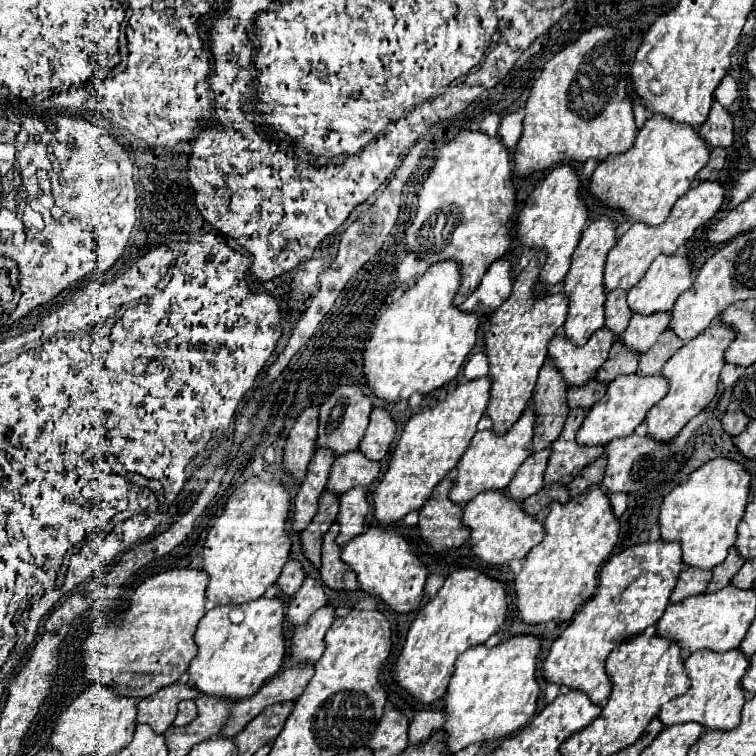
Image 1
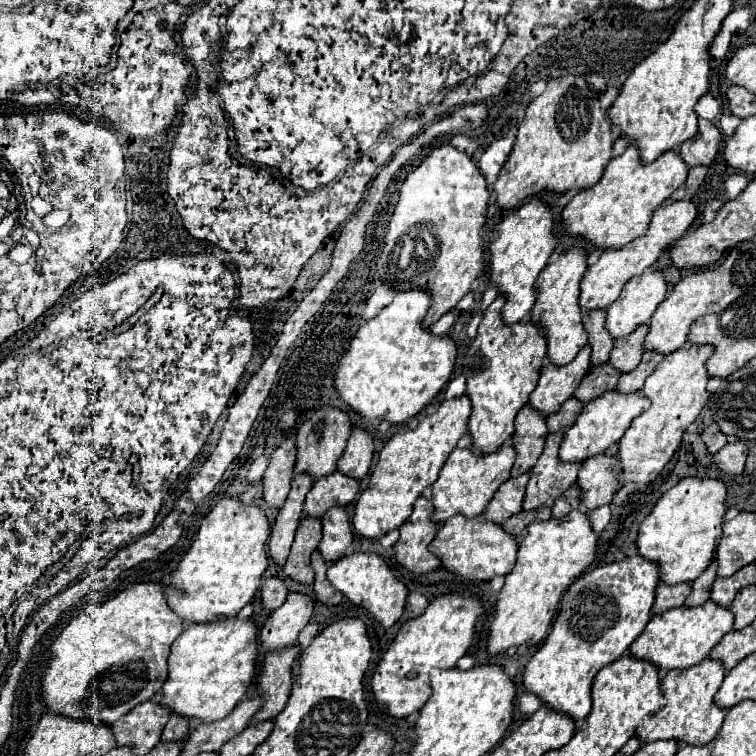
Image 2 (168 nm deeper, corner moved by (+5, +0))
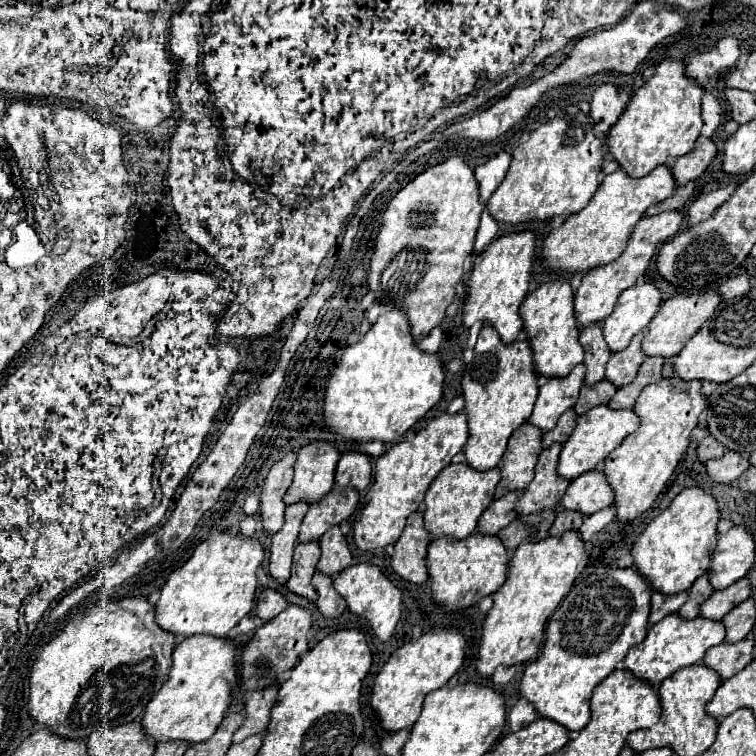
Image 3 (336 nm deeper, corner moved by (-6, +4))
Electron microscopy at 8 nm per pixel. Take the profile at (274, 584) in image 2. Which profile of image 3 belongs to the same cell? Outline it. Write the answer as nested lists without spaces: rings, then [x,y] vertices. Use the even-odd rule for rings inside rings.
[[[267,589],[259,595],[257,599],[257,607],[255,607],[255,615],[261,617],[263,621],[271,621],[273,617],[277,617],[283,609],[287,607],[287,601],[283,595],[279,595],[273,589]]]

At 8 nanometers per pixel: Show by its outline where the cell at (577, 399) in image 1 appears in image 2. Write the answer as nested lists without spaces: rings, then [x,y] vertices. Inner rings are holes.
[[[570,397],[568,401],[564,401],[564,405],[556,413],[548,415],[548,419],[546,419],[548,431],[552,433],[552,431],[560,431],[560,429],[566,429],[566,427],[574,425],[574,421],[578,419],[582,409],[584,409],[584,403],[576,397]]]

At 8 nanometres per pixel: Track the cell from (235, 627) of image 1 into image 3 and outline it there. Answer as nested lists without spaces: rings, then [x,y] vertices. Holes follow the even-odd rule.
[[[187,637],[173,649],[173,665],[167,681],[145,707],[141,727],[155,743],[209,739],[231,703],[231,691],[239,685],[235,667],[235,645],[215,637]]]

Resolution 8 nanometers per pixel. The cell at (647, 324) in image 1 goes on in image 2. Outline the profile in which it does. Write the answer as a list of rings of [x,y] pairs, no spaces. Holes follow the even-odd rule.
[[[640,325],[630,335],[616,339],[614,349],[610,353],[610,363],[622,373],[628,373],[632,367],[638,367],[644,353],[646,333],[648,333],[648,325]]]

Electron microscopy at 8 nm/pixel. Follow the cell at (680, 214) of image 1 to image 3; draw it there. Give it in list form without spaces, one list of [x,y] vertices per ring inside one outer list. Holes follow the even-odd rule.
[[[667,211],[667,213],[659,213],[659,215],[645,217],[645,219],[637,221],[637,225],[631,231],[627,249],[615,261],[611,261],[603,267],[597,267],[595,271],[589,271],[589,273],[583,275],[581,285],[575,293],[575,301],[573,301],[575,303],[575,321],[577,321],[577,325],[587,327],[591,323],[607,319],[609,313],[613,311],[621,291],[635,285],[635,281],[647,271],[649,261],[655,253],[655,247],[659,247],[659,243],[665,243],[671,237],[675,237],[681,223],[683,223],[683,215],[679,211]]]

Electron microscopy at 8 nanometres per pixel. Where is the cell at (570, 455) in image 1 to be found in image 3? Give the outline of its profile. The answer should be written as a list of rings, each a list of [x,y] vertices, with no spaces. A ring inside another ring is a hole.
[[[561,443],[551,445],[541,451],[539,461],[535,465],[535,477],[519,497],[515,511],[521,515],[535,513],[539,509],[555,509],[559,511],[559,499],[567,491],[569,481],[563,481],[557,475],[557,459],[561,453]]]

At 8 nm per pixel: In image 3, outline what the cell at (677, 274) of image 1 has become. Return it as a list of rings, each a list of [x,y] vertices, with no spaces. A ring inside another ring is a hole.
[[[639,283],[623,291],[613,313],[603,321],[605,341],[611,353],[623,351],[635,333],[643,331],[661,305],[661,293],[653,283]]]

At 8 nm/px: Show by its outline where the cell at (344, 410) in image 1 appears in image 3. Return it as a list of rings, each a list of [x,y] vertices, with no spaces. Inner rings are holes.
[[[313,441],[299,449],[295,461],[295,479],[287,489],[283,501],[287,505],[293,503],[317,503],[333,489],[335,465],[341,453],[333,443]]]

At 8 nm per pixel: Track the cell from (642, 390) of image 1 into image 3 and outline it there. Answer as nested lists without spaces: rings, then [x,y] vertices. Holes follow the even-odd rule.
[[[599,405],[591,411],[587,411],[585,415],[577,417],[577,425],[573,429],[573,433],[569,435],[569,439],[563,443],[561,455],[559,455],[559,465],[557,465],[557,475],[573,481],[579,475],[597,469],[601,465],[601,461],[615,449],[621,445],[621,441],[631,435],[637,429],[637,419],[635,413],[631,409],[625,411],[615,411],[609,409],[607,405]]]

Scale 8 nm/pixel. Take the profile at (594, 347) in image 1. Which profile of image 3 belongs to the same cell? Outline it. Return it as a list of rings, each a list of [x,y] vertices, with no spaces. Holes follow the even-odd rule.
[[[579,363],[577,367],[571,369],[567,377],[547,379],[547,383],[539,387],[535,409],[527,419],[527,423],[537,429],[543,429],[543,433],[551,431],[557,425],[561,413],[565,413],[575,405],[579,397],[579,389],[583,385],[583,373],[585,373],[585,365]]]

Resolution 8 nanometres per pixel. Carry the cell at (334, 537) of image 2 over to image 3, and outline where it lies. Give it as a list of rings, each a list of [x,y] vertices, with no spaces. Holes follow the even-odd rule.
[[[335,525],[335,529],[329,529],[319,539],[319,547],[321,547],[321,559],[317,563],[317,571],[327,577],[335,577],[343,569],[347,569],[353,561],[347,539],[339,525]]]

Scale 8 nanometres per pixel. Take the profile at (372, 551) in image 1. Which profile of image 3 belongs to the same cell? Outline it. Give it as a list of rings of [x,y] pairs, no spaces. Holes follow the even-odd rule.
[[[359,563],[359,565],[353,565],[353,567],[345,569],[343,573],[339,573],[333,579],[333,587],[345,599],[347,609],[351,613],[369,621],[377,639],[389,641],[389,637],[393,635],[395,625],[401,617],[401,591],[375,565]]]

